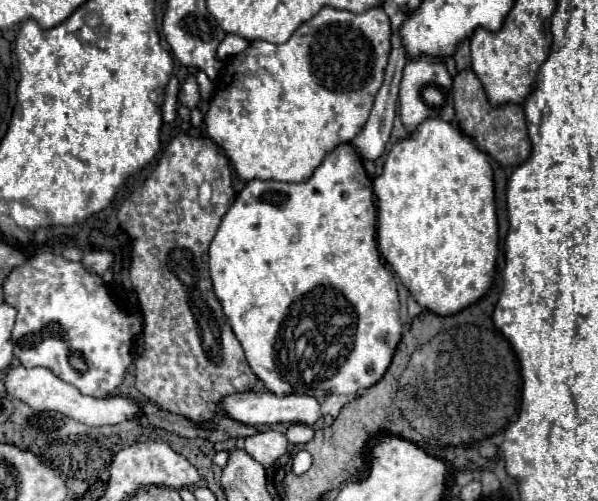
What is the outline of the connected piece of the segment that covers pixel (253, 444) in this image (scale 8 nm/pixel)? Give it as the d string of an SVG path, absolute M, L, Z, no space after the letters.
M269 429L269 431L261 431L253 437L247 437L243 441L243 449L257 461L261 463L263 467L267 467L267 473L271 473L269 465L279 459L281 455L287 453L287 447L289 447L289 441L285 437L285 433L281 431L275 431L275 429Z

